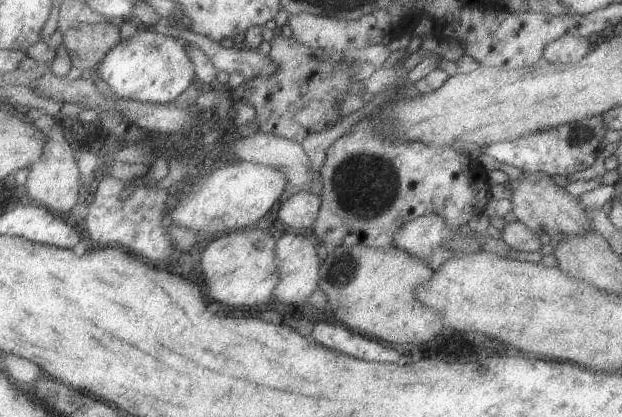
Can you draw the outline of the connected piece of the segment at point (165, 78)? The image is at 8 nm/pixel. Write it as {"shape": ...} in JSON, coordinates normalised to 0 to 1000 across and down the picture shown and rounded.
{"shape":[[[241,70],[222,74],[211,91],[196,94],[162,146],[153,180],[169,194],[177,216],[196,237],[256,249],[277,247],[305,204],[317,201],[312,151],[299,127],[296,103]]]}

